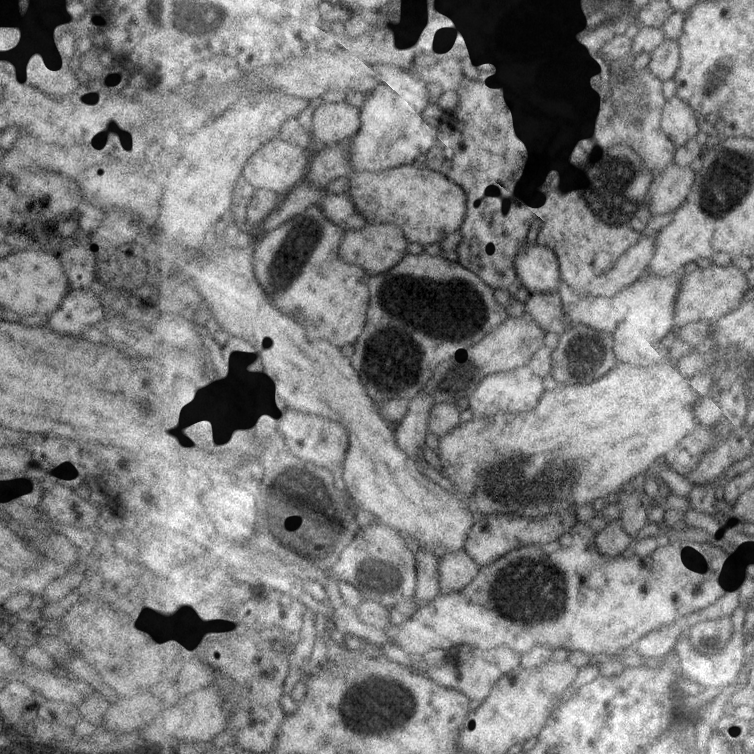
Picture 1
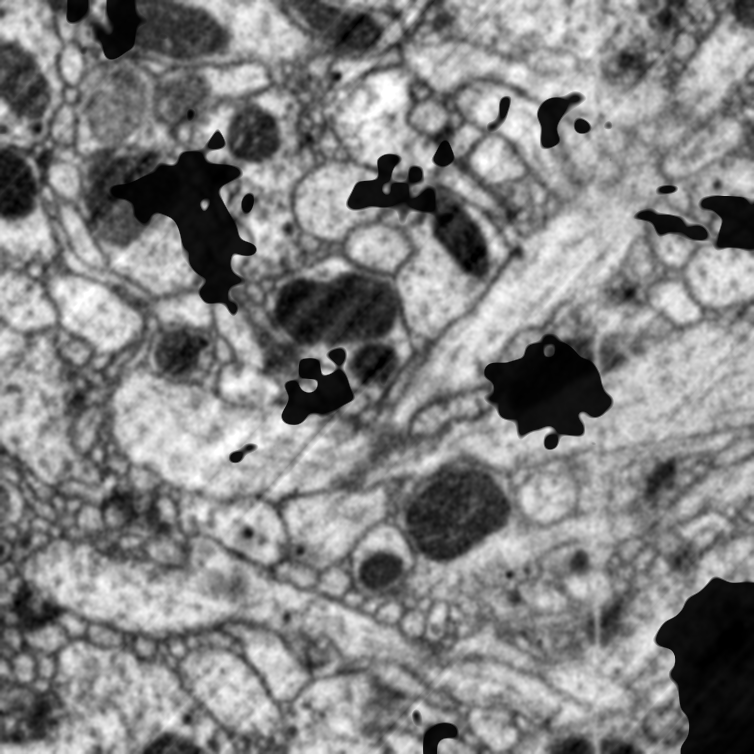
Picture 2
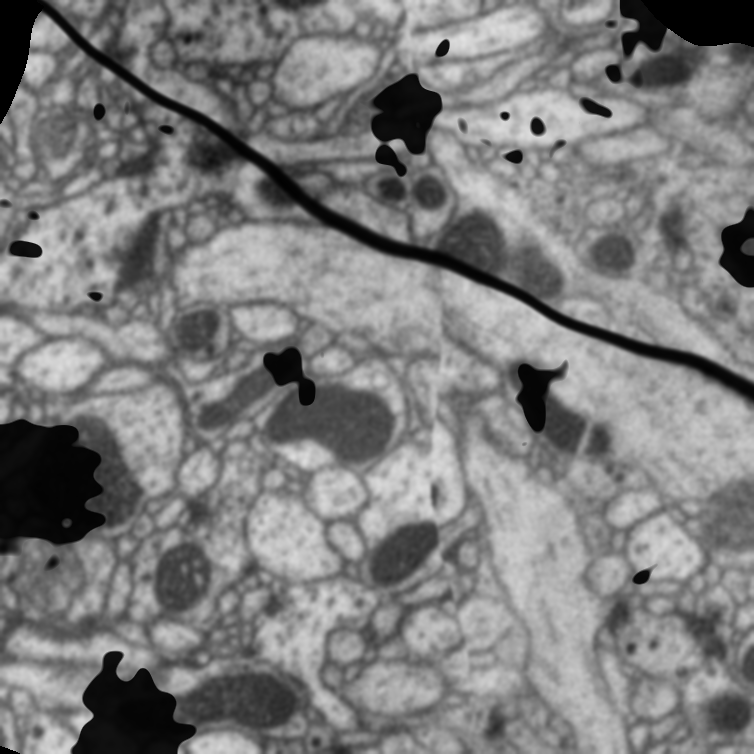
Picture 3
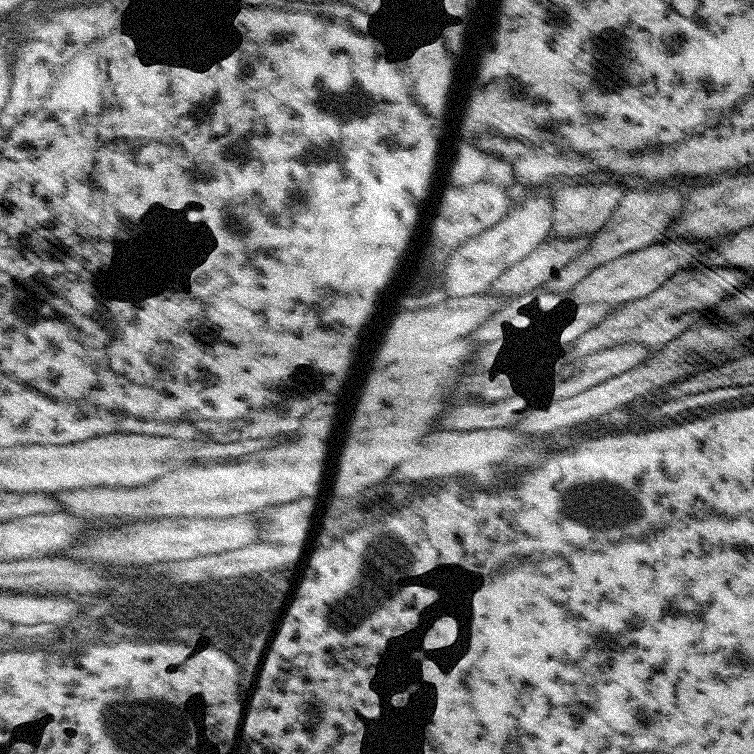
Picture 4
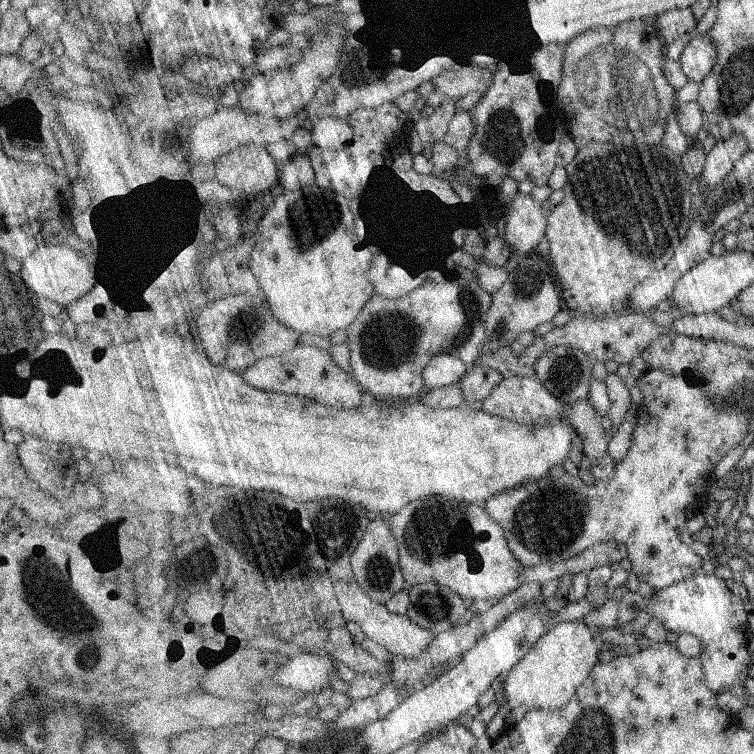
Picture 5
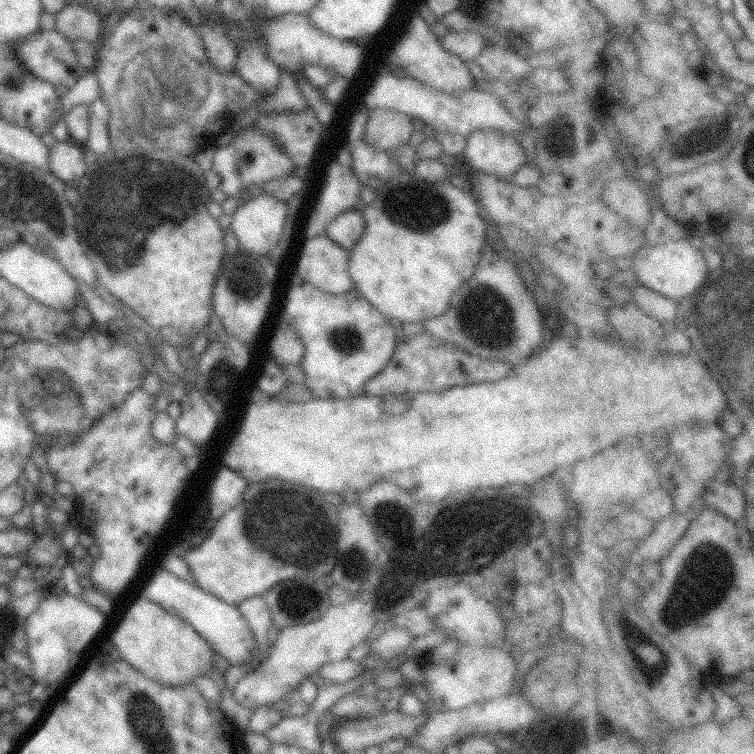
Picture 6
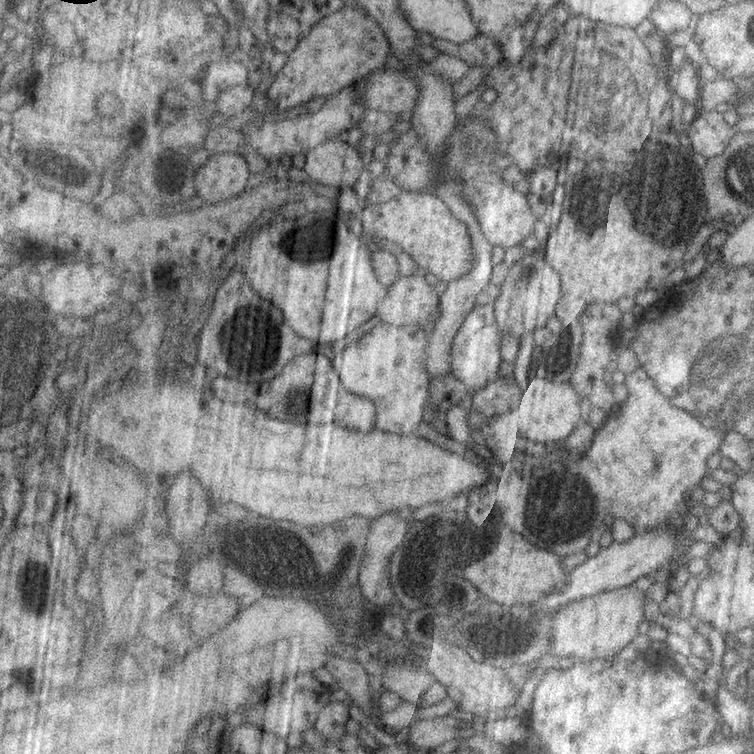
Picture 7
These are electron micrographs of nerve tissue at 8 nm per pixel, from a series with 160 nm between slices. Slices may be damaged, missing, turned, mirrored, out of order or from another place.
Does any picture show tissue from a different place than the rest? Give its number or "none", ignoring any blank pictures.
4

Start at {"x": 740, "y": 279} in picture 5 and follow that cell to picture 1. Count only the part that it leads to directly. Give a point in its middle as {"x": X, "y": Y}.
{"x": 638, "y": 317}

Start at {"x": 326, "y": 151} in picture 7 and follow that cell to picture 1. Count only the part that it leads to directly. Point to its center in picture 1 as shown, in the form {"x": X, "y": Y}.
{"x": 333, "y": 124}

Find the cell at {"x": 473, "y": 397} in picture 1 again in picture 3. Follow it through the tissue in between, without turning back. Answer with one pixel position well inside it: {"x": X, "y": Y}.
{"x": 265, "y": 322}

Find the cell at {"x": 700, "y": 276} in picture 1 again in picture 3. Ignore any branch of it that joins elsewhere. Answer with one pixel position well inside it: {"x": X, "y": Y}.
{"x": 1, "y": 339}

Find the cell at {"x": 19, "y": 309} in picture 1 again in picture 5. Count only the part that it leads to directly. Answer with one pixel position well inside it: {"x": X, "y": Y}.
{"x": 53, "y": 271}

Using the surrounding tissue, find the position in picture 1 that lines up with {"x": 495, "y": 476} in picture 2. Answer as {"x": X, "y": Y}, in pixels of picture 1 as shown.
{"x": 267, "y": 485}

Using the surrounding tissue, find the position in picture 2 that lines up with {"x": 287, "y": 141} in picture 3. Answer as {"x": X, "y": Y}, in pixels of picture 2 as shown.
{"x": 208, "y": 603}

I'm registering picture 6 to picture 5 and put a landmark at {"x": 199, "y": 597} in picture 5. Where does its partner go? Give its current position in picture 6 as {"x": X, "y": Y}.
{"x": 546, "y": 593}

